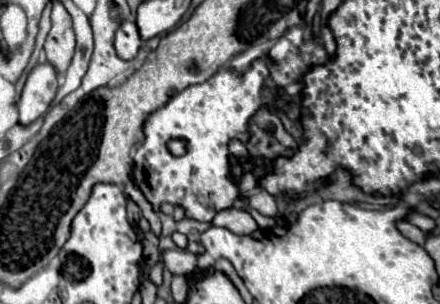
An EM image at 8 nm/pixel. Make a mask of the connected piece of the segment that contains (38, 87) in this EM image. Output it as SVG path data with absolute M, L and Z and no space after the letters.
M36 64L28 80L24 84L18 110L20 110L20 124L30 124L36 118L40 118L48 106L52 104L58 88L58 72L52 68L52 64Z

